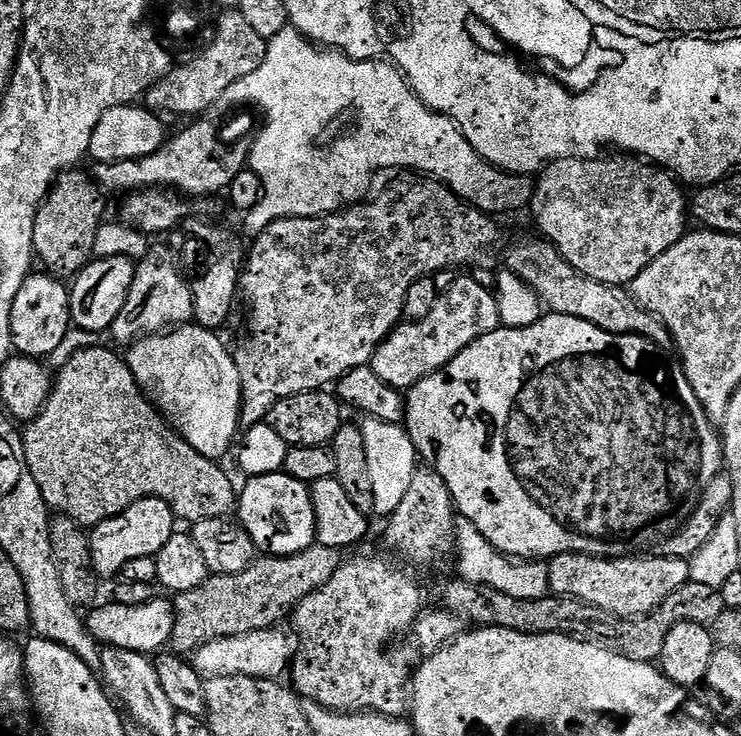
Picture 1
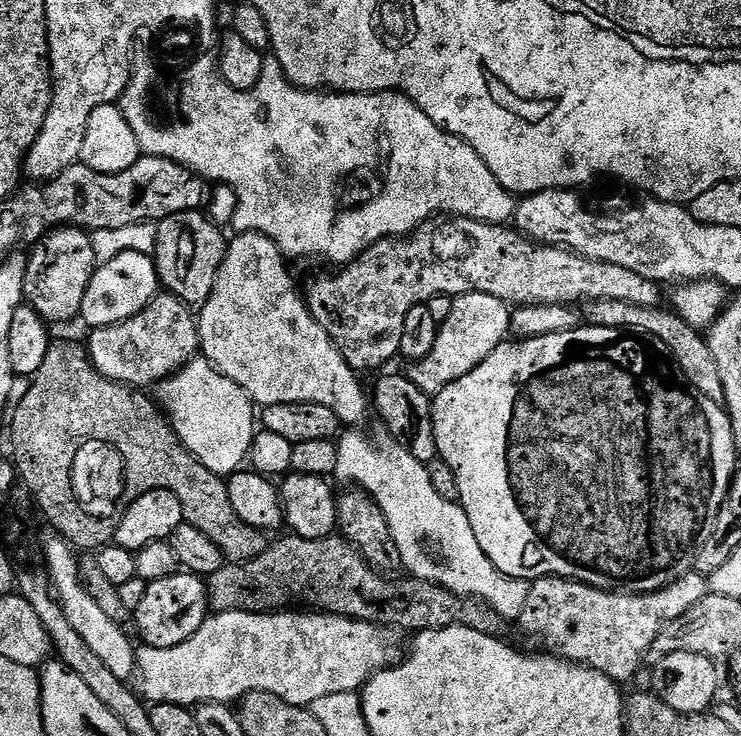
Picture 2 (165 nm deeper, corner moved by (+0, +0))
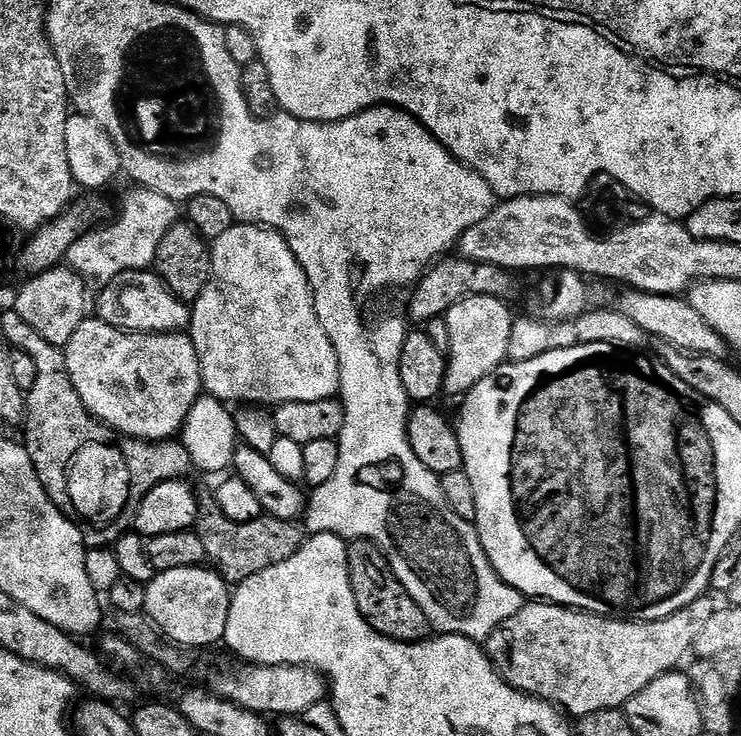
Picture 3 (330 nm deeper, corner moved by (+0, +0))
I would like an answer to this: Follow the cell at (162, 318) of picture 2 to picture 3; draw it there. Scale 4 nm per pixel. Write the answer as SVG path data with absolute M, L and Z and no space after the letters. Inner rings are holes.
M86 318L78 330L74 330L74 338L64 349L64 361L66 370L70 374L70 382L74 382L74 390L82 398L86 410L96 417L100 423L111 428L113 432L119 432L122 436L133 436L135 440L171 440L183 429L186 418L194 406L194 402L200 399L204 387L204 379L200 373L200 363L198 362L198 350L194 346L191 335L184 332L124 332L121 328L115 328L99 318Z

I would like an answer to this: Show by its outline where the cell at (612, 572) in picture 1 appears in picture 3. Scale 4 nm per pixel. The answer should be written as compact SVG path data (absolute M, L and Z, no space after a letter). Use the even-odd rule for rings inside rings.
M705 594L694 598L690 606L654 622L645 620L618 620L614 616L599 616L580 608L549 604L546 600L526 602L514 618L506 618L488 635L486 651L500 677L528 696L538 696L547 704L555 704L569 717L583 718L602 710L623 709L634 694L646 690L654 678L679 669L680 659L696 646L698 634L706 630L710 618L718 611L718 604Z

